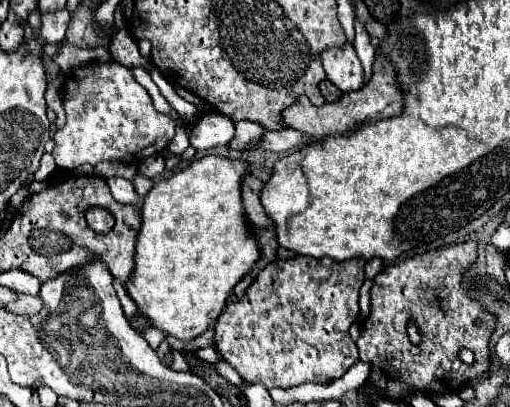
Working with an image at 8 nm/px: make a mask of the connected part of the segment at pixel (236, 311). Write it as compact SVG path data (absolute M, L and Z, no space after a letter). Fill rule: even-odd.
M294 256L294 258L288 258L288 260L274 260L270 262L266 268L262 268L256 276L256 280L250 284L250 288L244 292L244 296L234 296L230 294L228 300L226 300L226 308L224 312L220 314L220 318L216 320L214 324L214 346L220 354L220 358L224 362L228 362L238 374L242 380L250 382L250 384L262 384L264 388L292 388L292 386L298 386L298 384L306 384L306 382L314 382L314 384L326 384L326 382L332 382L340 376L344 376L352 364L358 362L358 348L354 344L354 340L350 338L350 332L348 328L358 320L358 314L360 314L360 308L358 308L358 290L364 282L364 264L366 260L364 258L350 258L350 260L344 260L344 262L336 262L332 258L310 258L310 256Z

